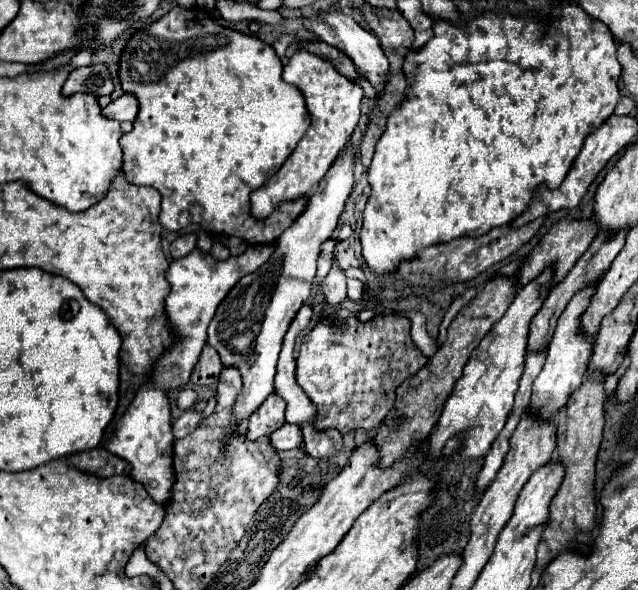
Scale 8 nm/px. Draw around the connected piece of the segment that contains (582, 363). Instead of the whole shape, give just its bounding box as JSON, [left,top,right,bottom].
[532,286,596,420]

